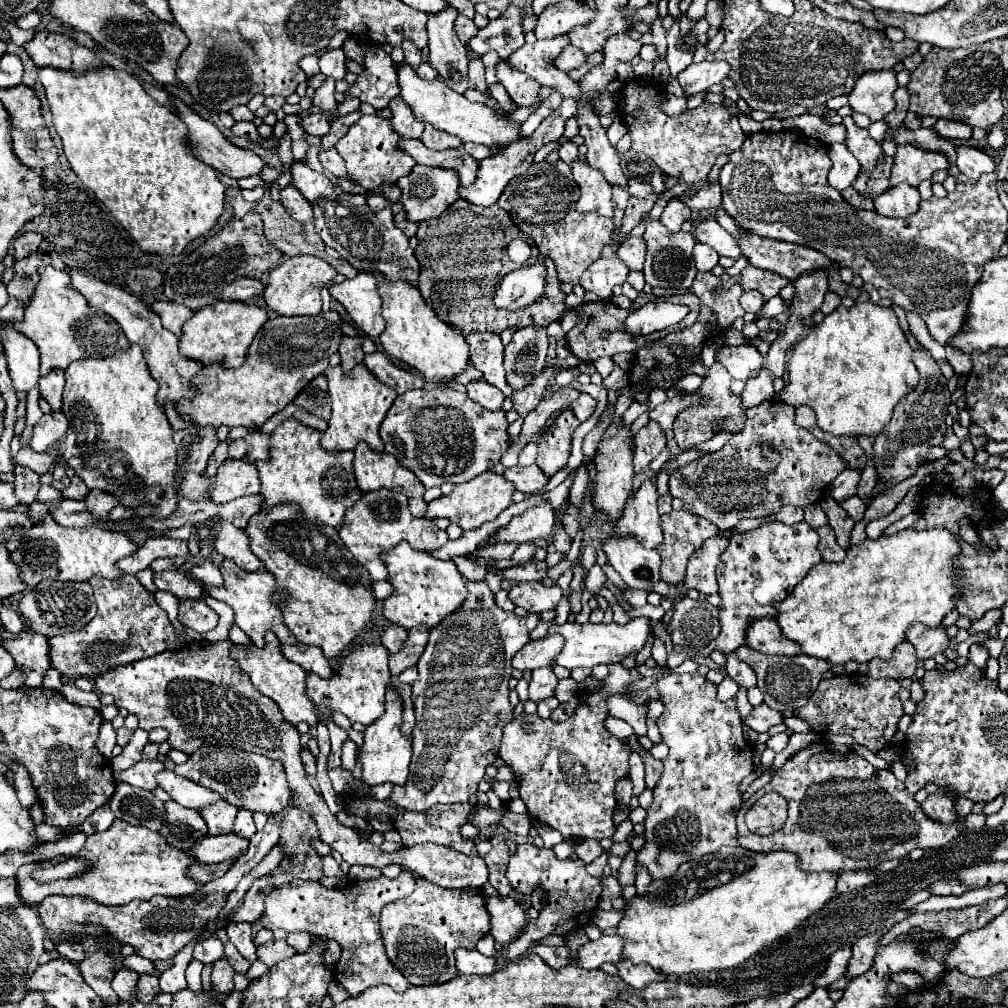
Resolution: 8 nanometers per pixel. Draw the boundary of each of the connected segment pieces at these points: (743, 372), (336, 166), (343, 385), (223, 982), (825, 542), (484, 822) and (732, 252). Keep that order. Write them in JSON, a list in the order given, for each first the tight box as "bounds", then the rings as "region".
[{"bounds":[718,345,762,381],"region":[[[754,345],[722,347],[718,351],[718,361],[728,369],[734,379],[746,381],[752,371],[760,371],[762,353]]]},{"bounds":[318,149,356,183],"region":[[[336,149],[322,151],[318,157],[320,157],[320,163],[324,165],[324,169],[328,169],[330,173],[334,173],[334,175],[340,177],[340,179],[348,179],[350,183],[356,183],[356,181],[352,181],[352,177],[348,177],[348,171],[346,171],[346,165],[344,165],[344,159],[338,155]]]},{"bounds":[322,365,398,451],"region":[[[356,365],[350,373],[344,373],[338,367],[328,369],[328,391],[332,397],[332,417],[328,429],[322,433],[322,447],[326,451],[346,451],[354,449],[360,441],[366,441],[372,451],[384,451],[384,443],[378,435],[378,427],[386,417],[392,401],[398,397],[394,389],[388,389],[380,383],[364,365]]]},{"bounds":[212,957,234,993],"region":[[[226,957],[214,961],[214,969],[212,969],[212,987],[218,991],[218,993],[230,993],[234,989],[232,985],[232,965],[228,963]]]},{"bounds":[818,525,846,561],"region":[[[824,525],[818,529],[818,537],[820,537],[820,543],[818,543],[818,549],[820,549],[820,555],[822,555],[822,561],[842,561],[846,557],[846,551],[836,543],[836,537],[830,529],[830,525]]]},{"bounds":[474,805,506,829],"region":[[[488,805],[486,807],[476,807],[476,817],[474,817],[474,825],[480,829],[486,829],[490,823],[498,823],[500,815],[506,813],[506,805],[502,811],[492,811]]]},{"bounds":[694,219,742,259],"region":[[[716,219],[696,223],[694,235],[700,243],[708,243],[720,255],[728,255],[728,257],[734,257],[734,259],[738,259],[742,255],[740,245],[736,245],[736,239],[726,229],[722,229]]]}]

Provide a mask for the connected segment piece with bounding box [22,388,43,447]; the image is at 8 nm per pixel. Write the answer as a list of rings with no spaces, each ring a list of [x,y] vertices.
[[[36,388],[27,393],[26,426],[24,429],[24,439],[22,439],[22,447],[28,447],[28,437],[32,436],[33,426],[43,415],[39,407],[39,399],[40,393]]]

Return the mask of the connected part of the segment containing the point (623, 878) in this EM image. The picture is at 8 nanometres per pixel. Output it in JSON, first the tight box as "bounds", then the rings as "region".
{"bounds":[618,851,636,887],"region":[[[630,851],[622,859],[622,865],[618,869],[618,881],[622,887],[626,887],[626,885],[634,885],[634,879],[636,879],[636,851]]]}

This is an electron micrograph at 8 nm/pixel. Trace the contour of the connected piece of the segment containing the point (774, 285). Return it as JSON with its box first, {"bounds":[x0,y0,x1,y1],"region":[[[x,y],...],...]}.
{"bounds":[740,265,790,301],"region":[[[748,265],[742,273],[740,273],[740,283],[746,291],[750,289],[756,289],[764,295],[764,299],[768,301],[770,297],[778,295],[778,291],[790,283],[790,279],[784,279],[772,271],[764,271],[764,269],[758,269],[754,265]]]}

